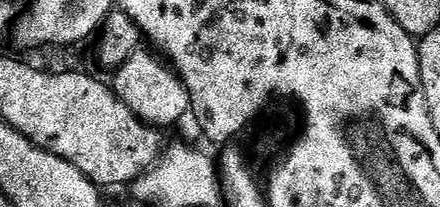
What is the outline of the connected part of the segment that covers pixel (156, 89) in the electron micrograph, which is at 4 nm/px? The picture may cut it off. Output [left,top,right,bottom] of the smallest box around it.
[113,51,191,130]

